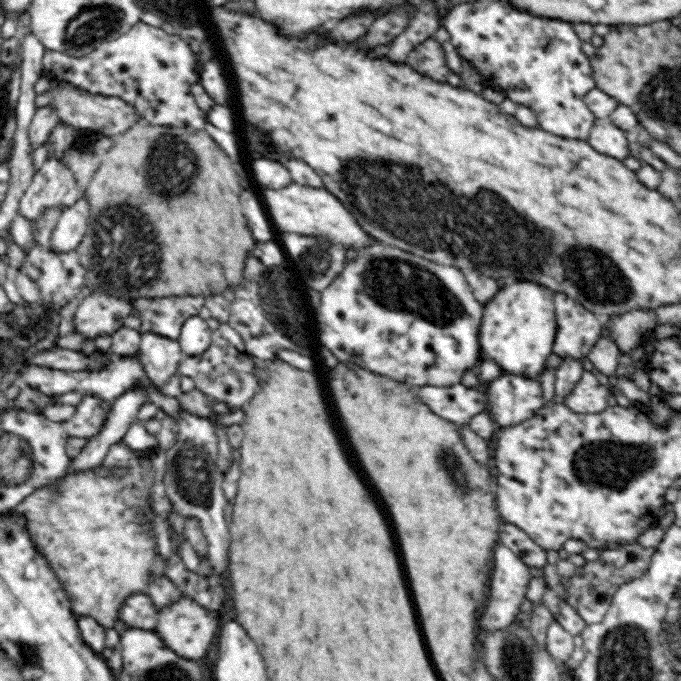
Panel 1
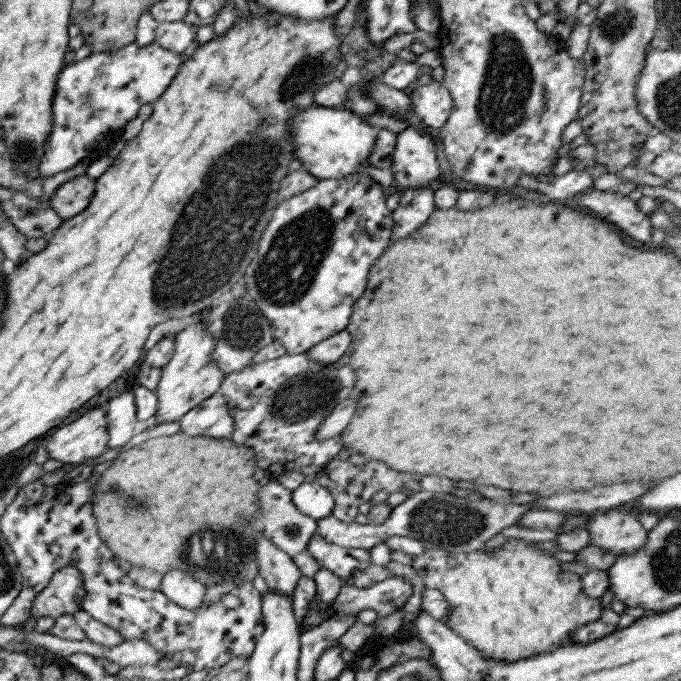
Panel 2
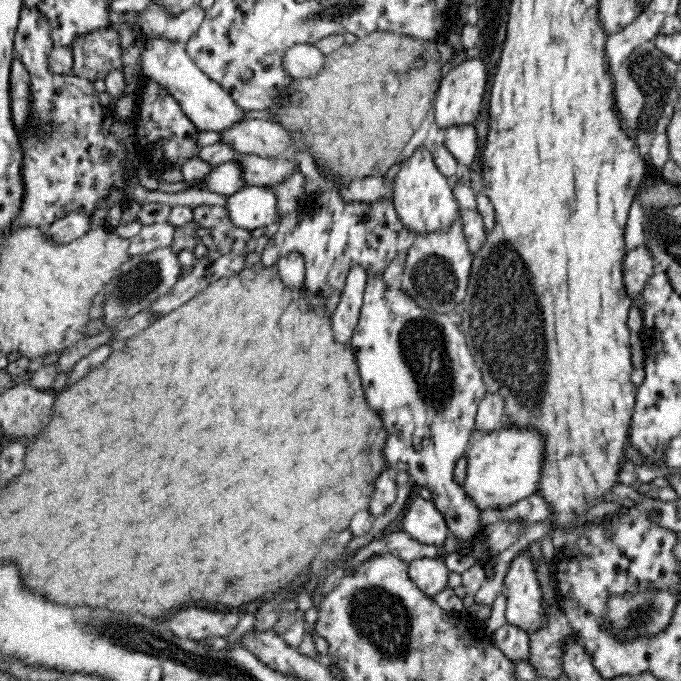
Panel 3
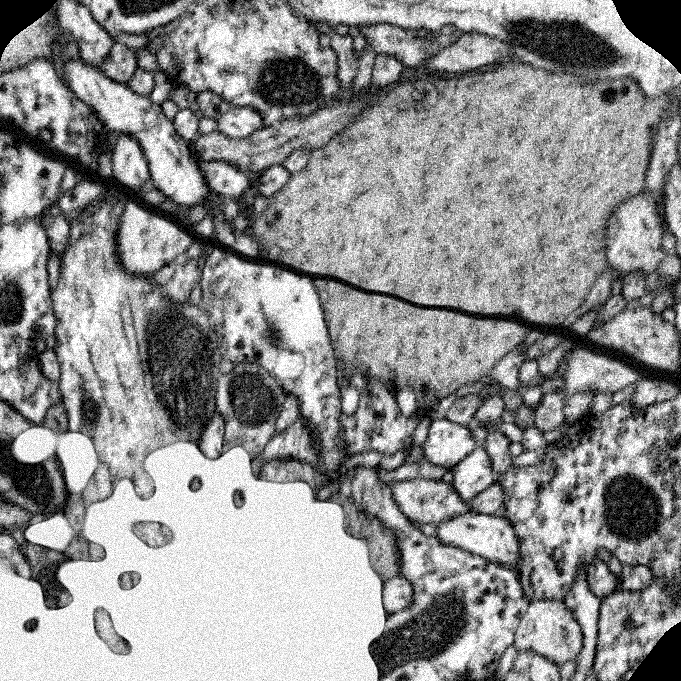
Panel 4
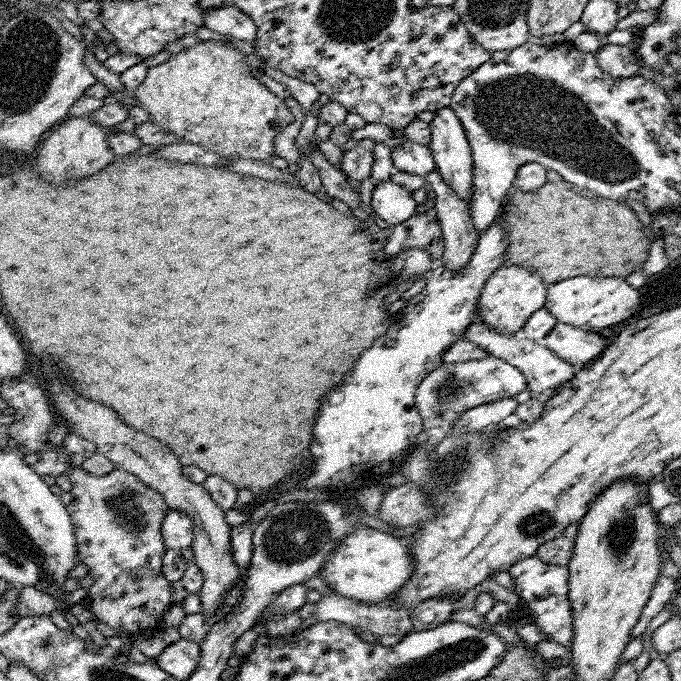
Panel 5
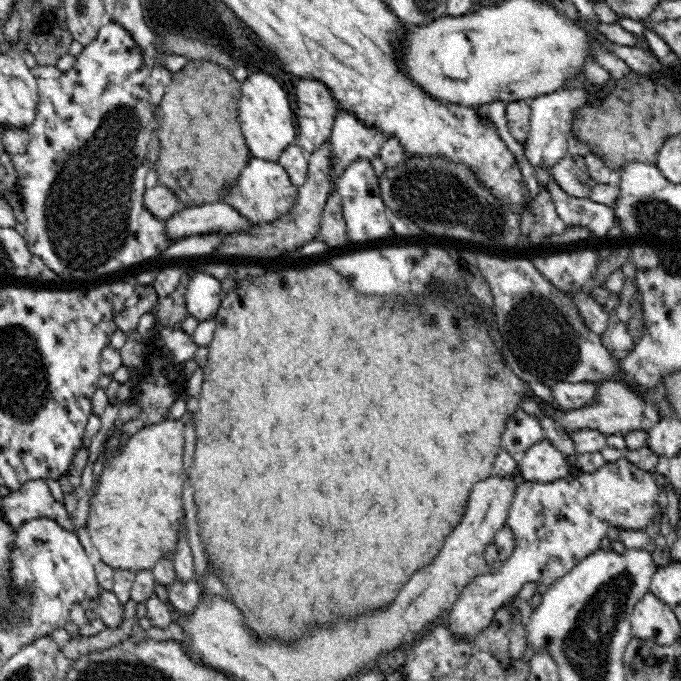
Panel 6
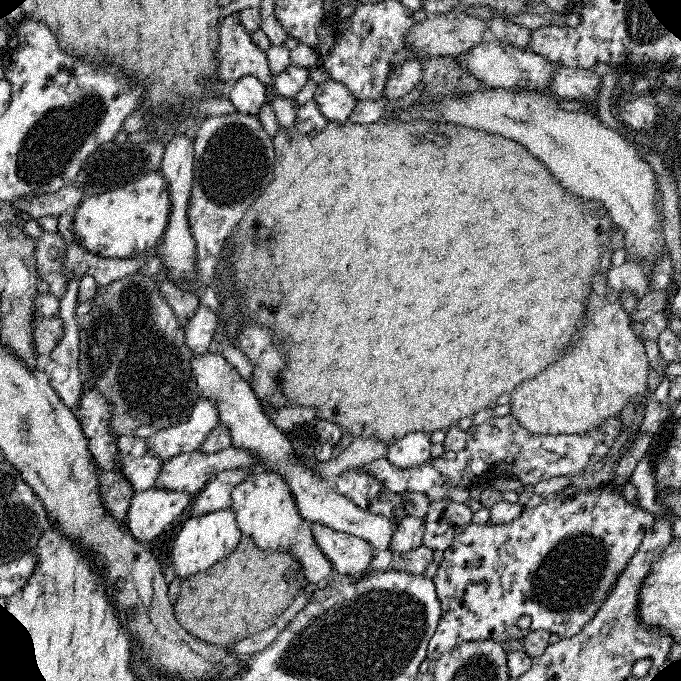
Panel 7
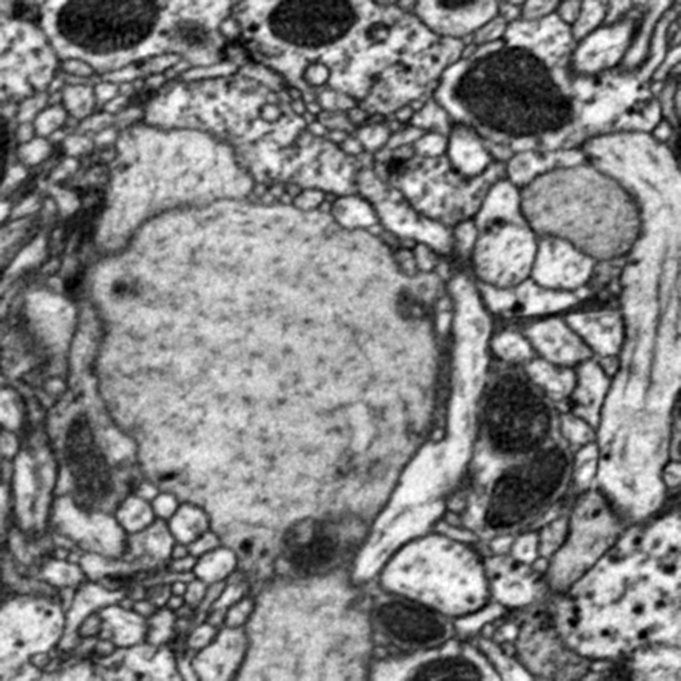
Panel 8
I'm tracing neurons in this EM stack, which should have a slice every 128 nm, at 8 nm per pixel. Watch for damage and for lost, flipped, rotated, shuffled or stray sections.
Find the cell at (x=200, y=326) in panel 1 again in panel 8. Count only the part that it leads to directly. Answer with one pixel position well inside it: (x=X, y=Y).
(x=352, y=210)

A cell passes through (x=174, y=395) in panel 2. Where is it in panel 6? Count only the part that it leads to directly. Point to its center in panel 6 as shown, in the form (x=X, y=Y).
(x=262, y=194)

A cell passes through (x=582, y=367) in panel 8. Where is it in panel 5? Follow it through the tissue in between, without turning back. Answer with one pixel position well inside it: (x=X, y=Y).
(x=545, y=372)

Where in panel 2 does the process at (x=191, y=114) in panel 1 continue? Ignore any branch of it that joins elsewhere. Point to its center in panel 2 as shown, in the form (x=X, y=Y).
(x=47, y=528)

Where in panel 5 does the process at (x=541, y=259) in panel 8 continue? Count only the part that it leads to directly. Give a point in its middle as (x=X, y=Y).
(x=595, y=302)

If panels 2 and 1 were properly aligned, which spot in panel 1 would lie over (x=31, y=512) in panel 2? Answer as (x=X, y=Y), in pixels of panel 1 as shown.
(x=146, y=53)

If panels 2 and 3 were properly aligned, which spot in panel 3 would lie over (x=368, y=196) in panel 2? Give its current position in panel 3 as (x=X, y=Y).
(x=418, y=465)

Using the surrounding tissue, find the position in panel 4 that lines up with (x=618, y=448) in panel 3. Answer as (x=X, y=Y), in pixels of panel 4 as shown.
(x=60, y=245)

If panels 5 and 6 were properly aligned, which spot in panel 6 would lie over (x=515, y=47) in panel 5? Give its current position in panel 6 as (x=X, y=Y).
(x=25, y=237)

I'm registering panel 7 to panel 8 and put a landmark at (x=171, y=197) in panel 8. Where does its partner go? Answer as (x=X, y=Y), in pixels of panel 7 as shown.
(x=563, y=342)

